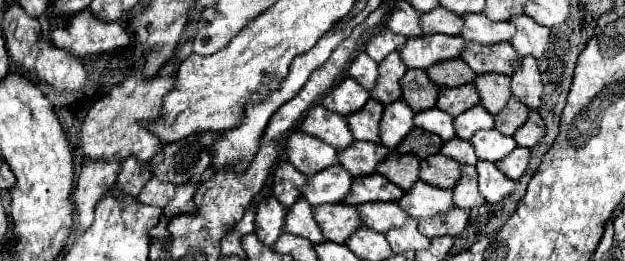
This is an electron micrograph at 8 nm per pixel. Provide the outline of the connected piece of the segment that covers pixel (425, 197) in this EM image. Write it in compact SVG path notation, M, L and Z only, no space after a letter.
M417 180L409 192L397 202L405 212L415 220L429 220L441 214L447 214L453 206L453 190L433 188Z

